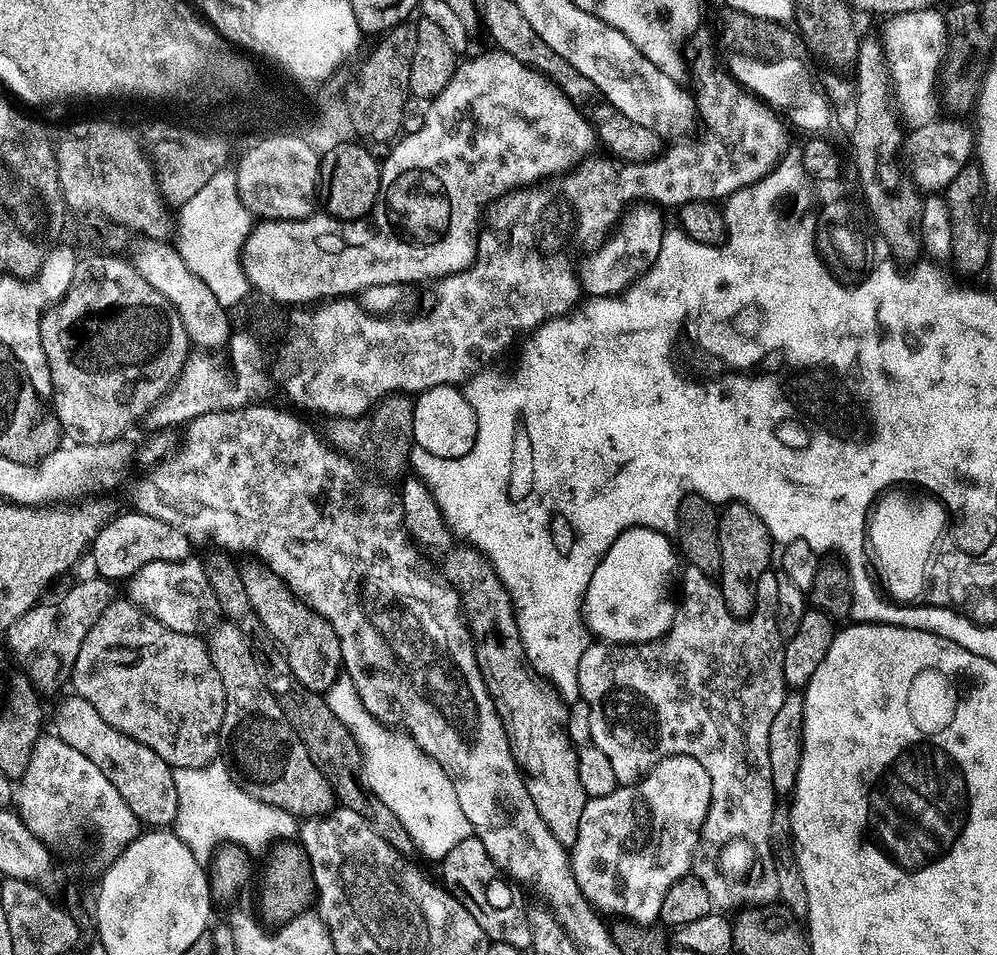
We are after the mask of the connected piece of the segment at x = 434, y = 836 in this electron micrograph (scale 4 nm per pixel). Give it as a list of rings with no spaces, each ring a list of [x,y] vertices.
[[[341,674],[326,693],[330,710],[338,714],[338,722],[350,730],[350,734],[358,742],[360,753],[364,759],[364,780],[368,789],[388,807],[402,826],[406,826],[406,834],[414,842],[419,855],[429,856],[433,862],[444,859],[458,842],[473,835],[472,823],[462,814],[462,806],[458,806],[458,794],[454,794],[452,777],[438,766],[420,749],[407,734],[391,730],[387,725],[375,720],[364,708],[362,698],[358,698],[358,690],[354,682],[346,674]]]

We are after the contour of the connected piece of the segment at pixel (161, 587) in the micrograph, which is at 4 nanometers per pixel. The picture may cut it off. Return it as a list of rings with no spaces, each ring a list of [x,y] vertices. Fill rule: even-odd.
[[[195,558],[174,562],[150,562],[130,577],[128,586],[127,595],[132,603],[147,609],[160,622],[170,626],[170,630],[178,630],[178,634],[195,636],[203,633],[203,628],[211,629],[217,623],[216,595],[212,592],[204,564]]]

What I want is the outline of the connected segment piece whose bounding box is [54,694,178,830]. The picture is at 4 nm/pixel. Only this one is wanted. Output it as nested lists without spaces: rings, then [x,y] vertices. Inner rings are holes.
[[[69,695],[69,700],[64,700],[60,704],[60,709],[56,712],[55,735],[65,740],[78,754],[86,754],[106,778],[122,794],[122,802],[134,810],[134,814],[139,818],[141,825],[147,826],[152,830],[164,830],[169,826],[175,825],[176,815],[178,814],[178,790],[174,790],[174,778],[172,777],[172,768],[150,746],[140,744],[134,738],[114,730],[80,696]]]

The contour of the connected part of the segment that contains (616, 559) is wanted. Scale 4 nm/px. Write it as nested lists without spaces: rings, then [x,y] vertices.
[[[627,528],[610,545],[606,554],[598,562],[594,574],[590,578],[590,586],[586,586],[584,595],[584,610],[582,617],[584,627],[597,641],[610,644],[648,644],[665,636],[676,617],[678,607],[677,597],[672,597],[672,583],[677,583],[678,548],[672,544],[663,532],[655,532],[653,528]]]

